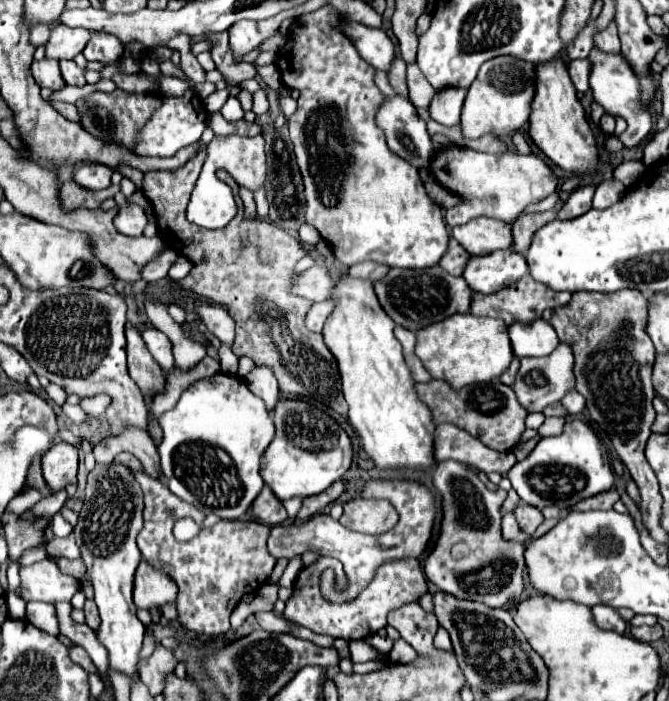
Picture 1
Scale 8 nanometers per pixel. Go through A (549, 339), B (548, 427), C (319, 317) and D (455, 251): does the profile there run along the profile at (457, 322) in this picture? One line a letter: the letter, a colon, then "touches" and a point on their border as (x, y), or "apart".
A: touches (510, 342)
B: apart
C: apart
D: apart

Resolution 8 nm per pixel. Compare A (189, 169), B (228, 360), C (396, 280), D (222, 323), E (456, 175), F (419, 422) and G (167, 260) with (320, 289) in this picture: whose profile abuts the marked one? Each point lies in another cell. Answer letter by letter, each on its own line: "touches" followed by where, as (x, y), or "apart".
A: touches (298, 294)
B: apart
C: apart
D: apart
E: apart
F: touches (333, 287)
G: apart

